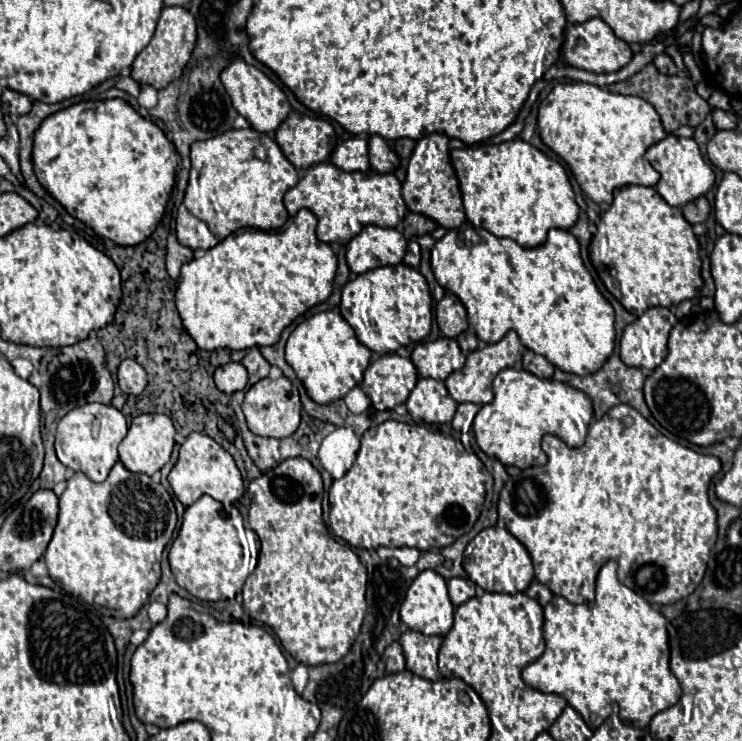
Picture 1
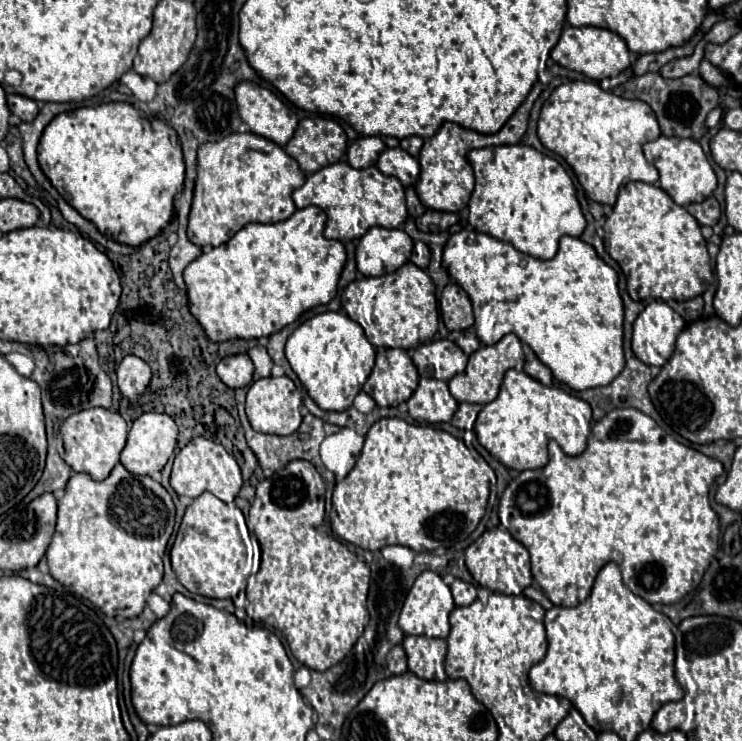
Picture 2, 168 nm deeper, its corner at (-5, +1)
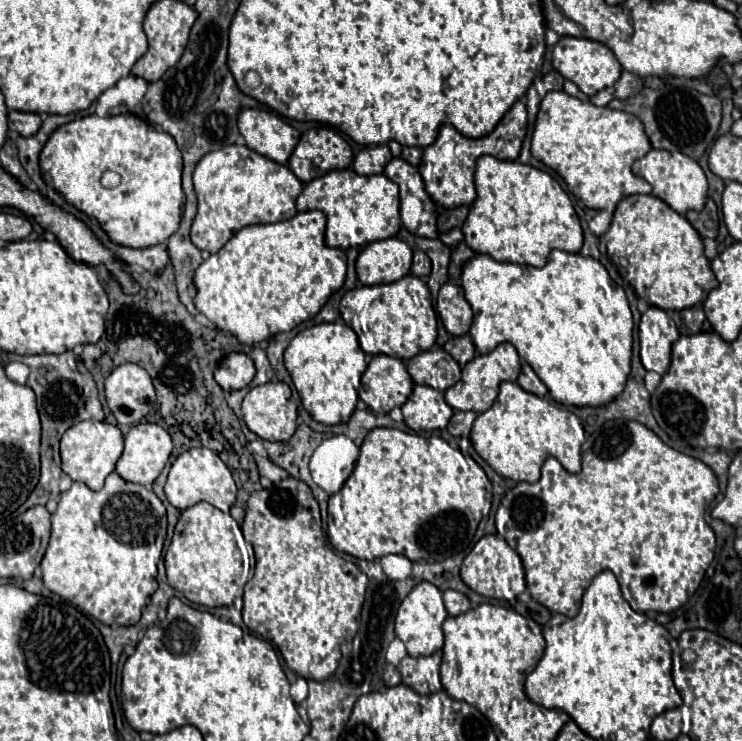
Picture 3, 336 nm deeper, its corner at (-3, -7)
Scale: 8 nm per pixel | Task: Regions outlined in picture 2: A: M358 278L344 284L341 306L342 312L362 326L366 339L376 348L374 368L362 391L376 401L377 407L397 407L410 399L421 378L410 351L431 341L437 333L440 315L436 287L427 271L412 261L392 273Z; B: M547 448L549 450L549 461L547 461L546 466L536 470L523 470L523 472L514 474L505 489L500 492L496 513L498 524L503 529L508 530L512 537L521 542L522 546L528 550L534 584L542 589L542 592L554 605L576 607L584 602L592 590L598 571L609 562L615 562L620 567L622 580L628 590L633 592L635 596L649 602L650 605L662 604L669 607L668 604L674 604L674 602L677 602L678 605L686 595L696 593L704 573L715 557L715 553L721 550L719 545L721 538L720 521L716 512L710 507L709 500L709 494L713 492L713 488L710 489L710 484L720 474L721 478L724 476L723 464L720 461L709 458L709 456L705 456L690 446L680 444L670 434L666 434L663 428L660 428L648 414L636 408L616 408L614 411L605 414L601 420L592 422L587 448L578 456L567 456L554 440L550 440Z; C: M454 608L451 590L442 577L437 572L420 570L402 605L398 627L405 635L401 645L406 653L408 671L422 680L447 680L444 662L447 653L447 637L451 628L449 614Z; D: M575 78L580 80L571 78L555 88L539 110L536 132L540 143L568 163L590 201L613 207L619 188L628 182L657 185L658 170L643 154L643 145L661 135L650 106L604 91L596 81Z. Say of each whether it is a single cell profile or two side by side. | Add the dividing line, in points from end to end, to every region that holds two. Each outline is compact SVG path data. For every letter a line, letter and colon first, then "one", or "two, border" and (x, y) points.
A: two, border (376, 348), (383, 346), (401, 347), (409, 351)
B: one
C: two, border (405, 635), (425, 635), (427, 637), (446, 639)
D: one

